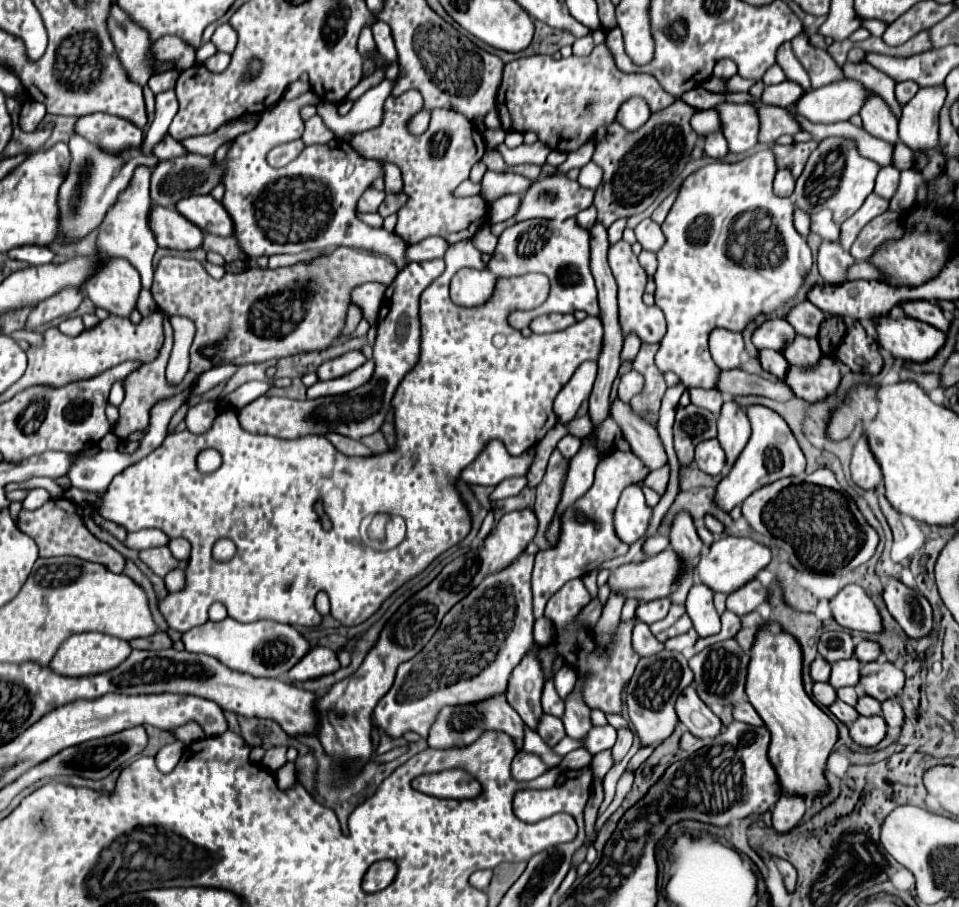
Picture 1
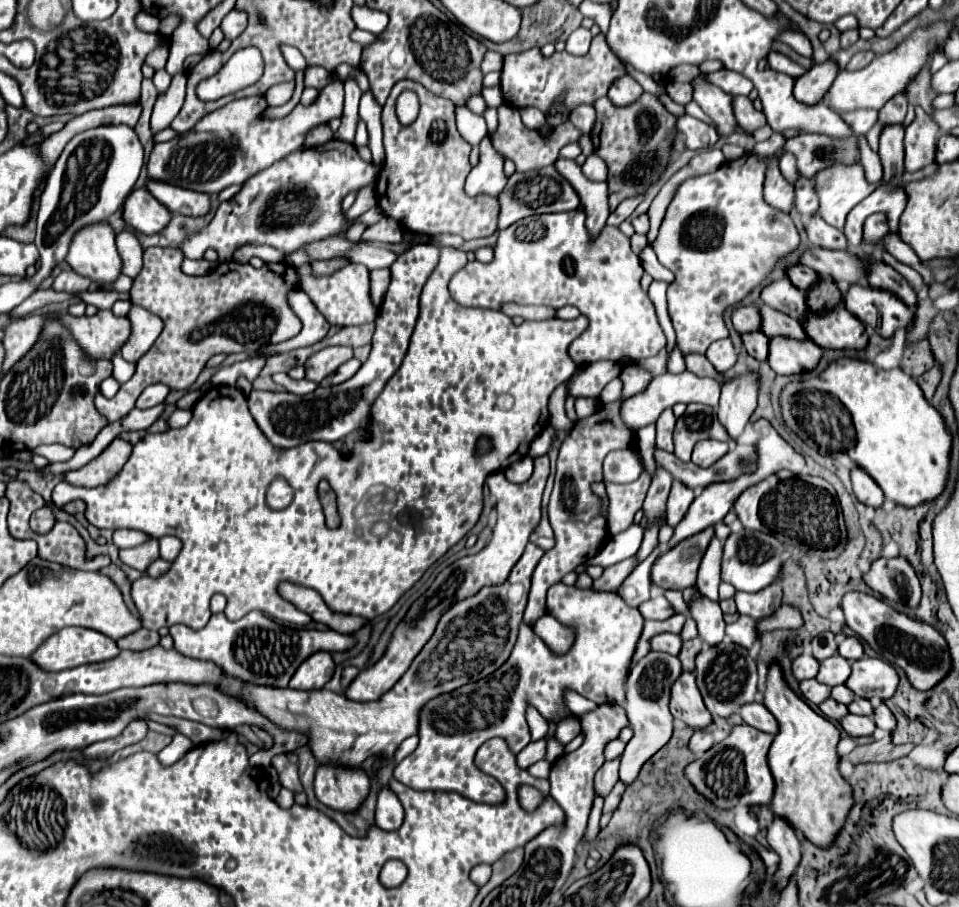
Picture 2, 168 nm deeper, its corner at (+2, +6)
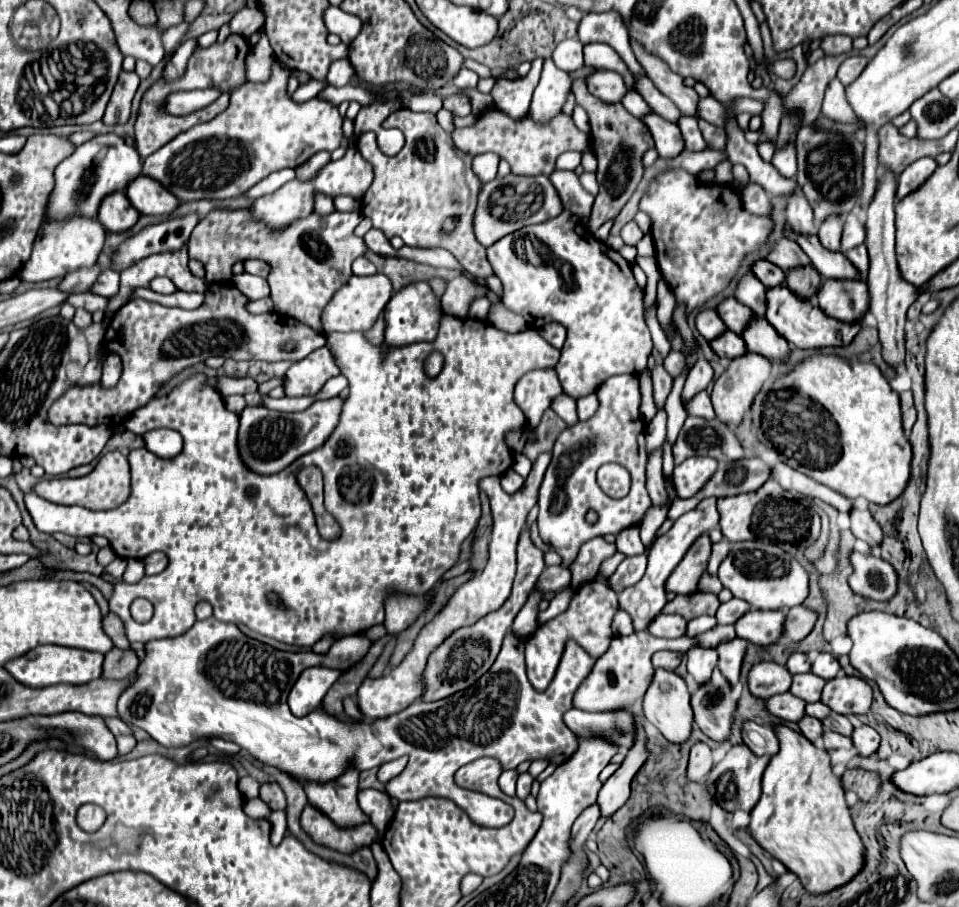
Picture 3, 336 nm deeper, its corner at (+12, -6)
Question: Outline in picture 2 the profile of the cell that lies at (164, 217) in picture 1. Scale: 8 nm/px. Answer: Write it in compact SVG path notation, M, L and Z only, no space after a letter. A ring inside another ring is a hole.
M136 188L122 204L122 218L136 232L156 234L170 222L170 212L146 188Z

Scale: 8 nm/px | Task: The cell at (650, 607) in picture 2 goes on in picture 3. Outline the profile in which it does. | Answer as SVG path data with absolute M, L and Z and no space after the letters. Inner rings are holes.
M660 612L646 628L652 636L658 638L678 638L686 630L686 620L678 614L664 614Z

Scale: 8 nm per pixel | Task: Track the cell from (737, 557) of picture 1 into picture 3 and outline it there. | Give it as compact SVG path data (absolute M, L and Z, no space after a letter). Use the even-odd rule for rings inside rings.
M730 542L730 554L718 568L718 578L736 598L742 598L750 608L780 610L782 606L798 606L808 596L806 570L782 548L760 542Z

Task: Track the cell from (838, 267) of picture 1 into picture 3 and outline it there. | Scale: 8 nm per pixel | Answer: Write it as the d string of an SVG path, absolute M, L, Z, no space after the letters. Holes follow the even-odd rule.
M794 192L790 196L788 208L786 208L786 218L788 218L788 226L792 228L792 232L804 234L804 236L816 234L812 208L810 208L810 204L806 204L806 198L800 192Z

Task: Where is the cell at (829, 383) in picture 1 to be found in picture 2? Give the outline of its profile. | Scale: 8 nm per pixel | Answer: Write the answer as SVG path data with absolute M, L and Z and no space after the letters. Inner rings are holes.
M786 336L770 338L768 364L776 374L800 374L812 370L822 356L822 348L816 346L810 338L792 340Z

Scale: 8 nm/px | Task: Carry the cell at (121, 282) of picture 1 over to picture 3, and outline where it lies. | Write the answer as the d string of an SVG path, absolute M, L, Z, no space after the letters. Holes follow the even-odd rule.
M70 220L70 224L56 224L54 228L46 228L46 236L42 240L36 238L30 260L22 266L22 280L40 282L50 278L64 278L68 272L80 268L92 268L98 262L98 256L104 248L106 230L98 220Z

